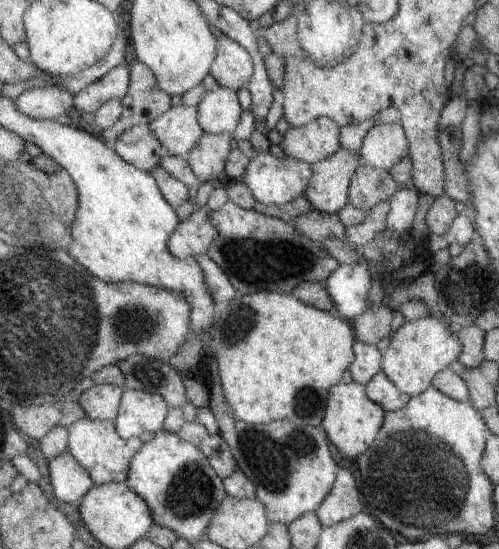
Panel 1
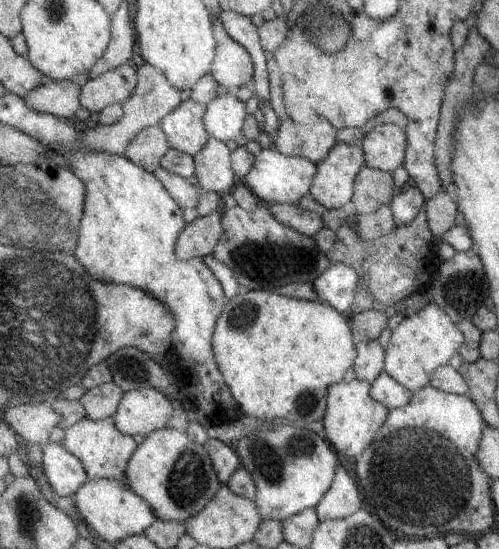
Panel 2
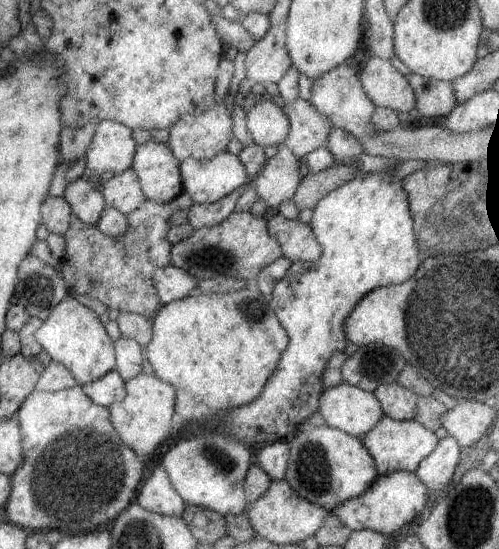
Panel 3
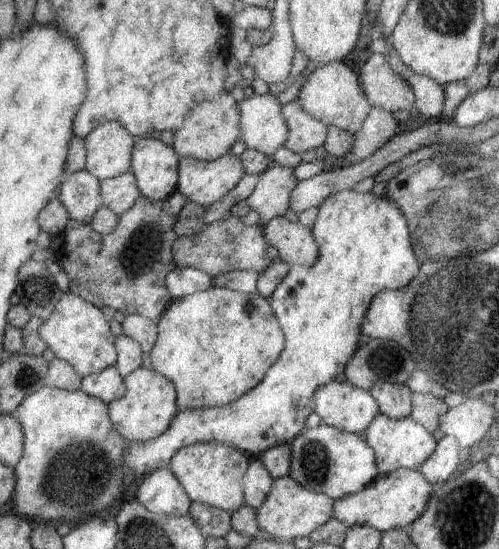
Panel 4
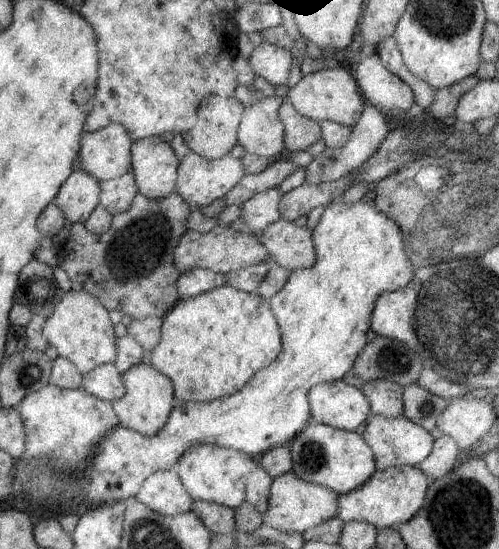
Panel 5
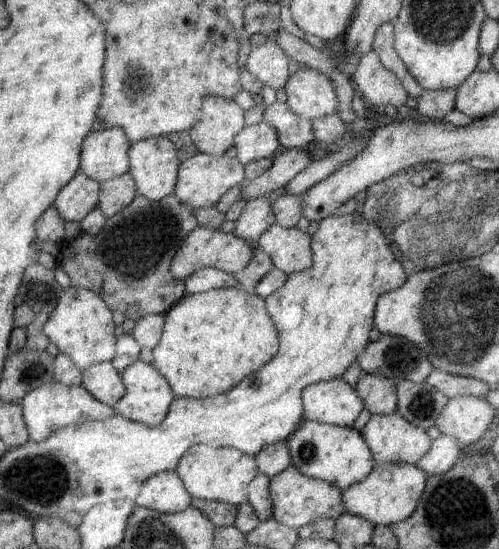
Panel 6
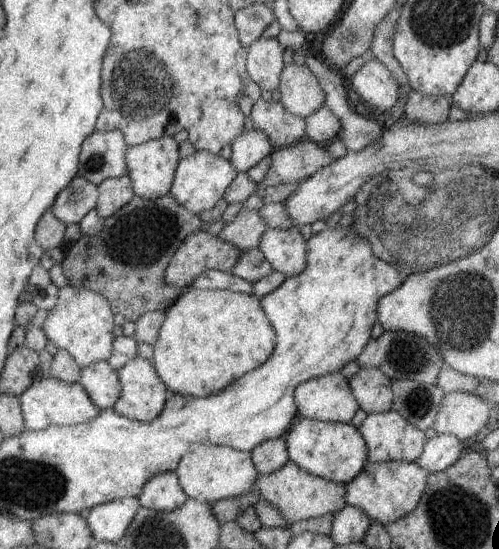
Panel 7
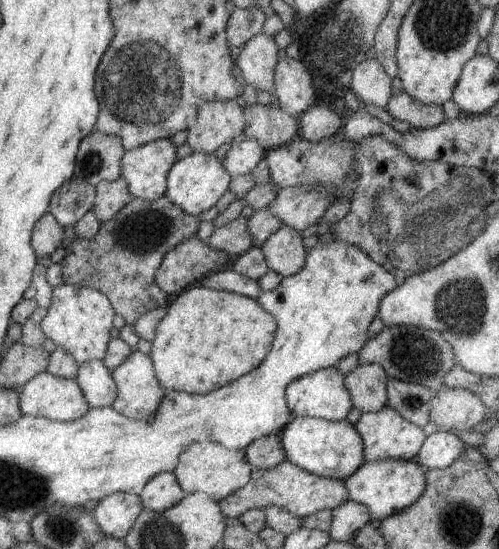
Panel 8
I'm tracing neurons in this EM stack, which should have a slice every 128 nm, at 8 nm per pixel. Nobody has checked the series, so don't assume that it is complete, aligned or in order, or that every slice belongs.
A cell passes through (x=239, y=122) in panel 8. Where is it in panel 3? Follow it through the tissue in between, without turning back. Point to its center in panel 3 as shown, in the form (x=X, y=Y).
(x=202, y=137)

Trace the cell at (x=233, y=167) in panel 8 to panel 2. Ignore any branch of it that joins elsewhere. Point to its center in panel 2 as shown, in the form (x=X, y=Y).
(x=225, y=116)

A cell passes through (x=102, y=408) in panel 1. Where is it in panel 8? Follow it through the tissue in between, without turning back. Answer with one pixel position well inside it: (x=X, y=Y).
(x=366, y=384)

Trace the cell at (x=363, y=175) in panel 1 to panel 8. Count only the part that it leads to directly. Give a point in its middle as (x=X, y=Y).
(x=111, y=197)

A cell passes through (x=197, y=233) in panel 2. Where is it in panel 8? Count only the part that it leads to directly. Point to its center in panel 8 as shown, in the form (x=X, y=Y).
(x=285, y=254)

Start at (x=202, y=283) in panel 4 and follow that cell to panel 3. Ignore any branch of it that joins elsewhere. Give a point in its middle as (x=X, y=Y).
(x=170, y=284)

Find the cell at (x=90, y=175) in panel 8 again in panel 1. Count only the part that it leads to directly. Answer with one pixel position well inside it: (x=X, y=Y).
(x=387, y=144)

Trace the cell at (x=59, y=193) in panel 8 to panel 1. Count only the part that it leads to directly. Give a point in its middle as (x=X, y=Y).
(x=404, y=204)

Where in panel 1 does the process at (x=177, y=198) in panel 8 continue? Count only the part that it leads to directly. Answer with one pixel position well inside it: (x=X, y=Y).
(x=274, y=181)

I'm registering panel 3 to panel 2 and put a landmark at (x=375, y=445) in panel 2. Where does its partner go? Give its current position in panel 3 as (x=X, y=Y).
(x=123, y=445)

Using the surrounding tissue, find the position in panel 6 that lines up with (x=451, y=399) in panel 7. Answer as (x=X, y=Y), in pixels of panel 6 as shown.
(x=451, y=399)

